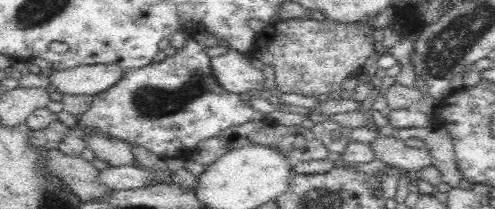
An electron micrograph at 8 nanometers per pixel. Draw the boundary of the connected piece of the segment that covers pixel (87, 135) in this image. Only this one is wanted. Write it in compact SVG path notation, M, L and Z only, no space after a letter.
M72 114L75 119L74 128L81 132L87 142L87 148L93 151L96 158L109 163L111 167L131 165L134 162L133 150L130 144L105 134L98 128L80 126L80 115Z

